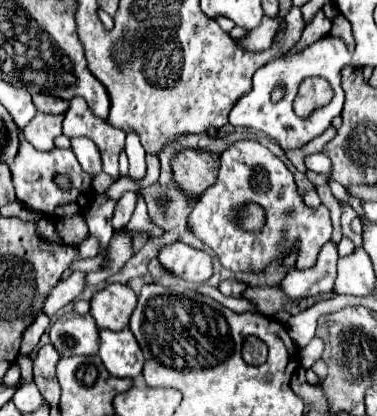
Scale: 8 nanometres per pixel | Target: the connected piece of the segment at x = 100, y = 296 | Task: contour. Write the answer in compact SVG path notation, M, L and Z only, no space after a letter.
M108 284L104 290L98 290L92 300L90 314L94 316L98 328L122 330L128 326L132 310L136 306L136 294L126 284Z

